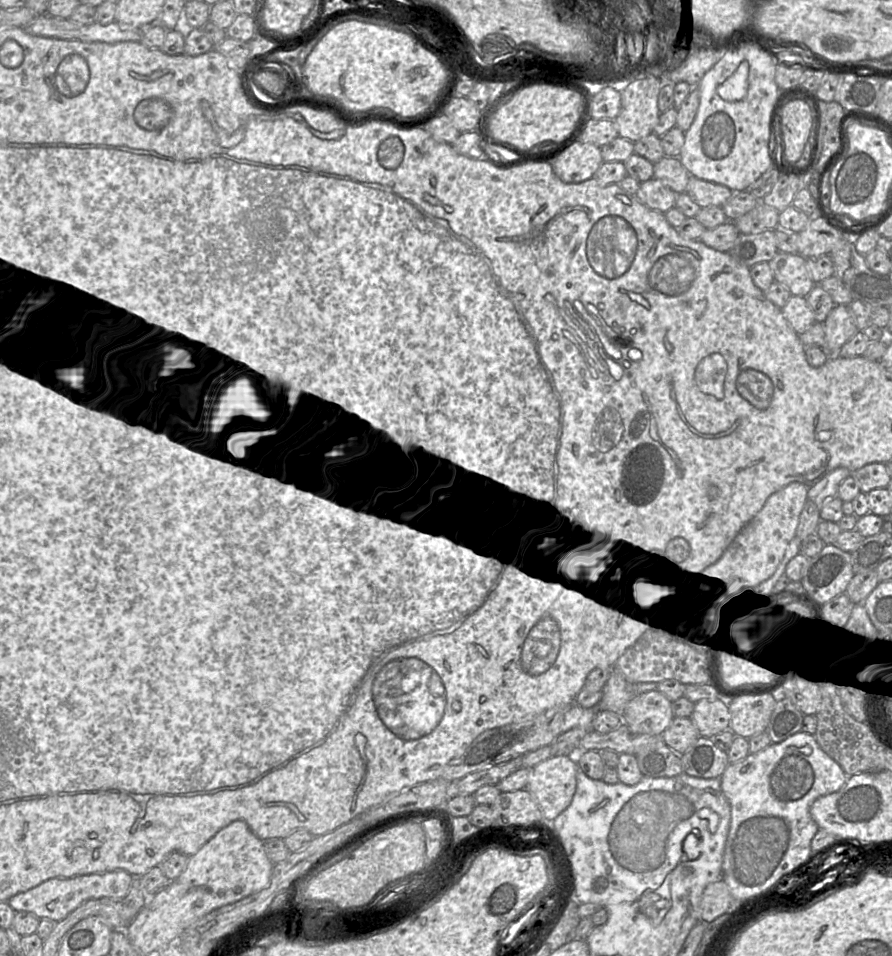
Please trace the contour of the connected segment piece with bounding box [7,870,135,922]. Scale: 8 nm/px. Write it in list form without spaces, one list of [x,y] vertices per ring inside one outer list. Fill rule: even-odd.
[[[124,870],[71,878],[53,878],[26,892],[18,893],[7,902],[15,912],[30,912],[39,919],[48,918],[60,922],[89,900],[101,898],[123,900],[127,896],[134,879],[135,877]]]

